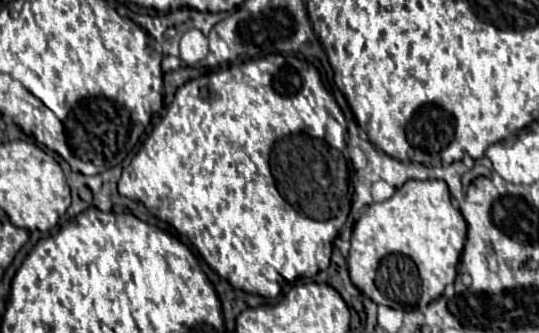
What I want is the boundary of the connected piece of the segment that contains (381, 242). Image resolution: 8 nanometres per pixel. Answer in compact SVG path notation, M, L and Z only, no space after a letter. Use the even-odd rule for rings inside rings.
M408 181L400 189L396 189L390 199L368 205L358 219L348 255L350 279L366 297L370 297L378 305L404 311L408 311L410 307L424 309L430 301L444 293L446 285L454 283L456 265L466 241L466 231L468 225L460 211L454 207L452 195L444 181Z

